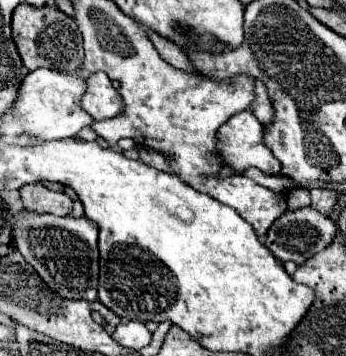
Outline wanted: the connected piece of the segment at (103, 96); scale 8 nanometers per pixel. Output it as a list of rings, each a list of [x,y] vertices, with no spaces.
[[[103,71],[91,73],[87,77],[87,91],[83,95],[81,105],[97,121],[123,113],[123,99]]]

